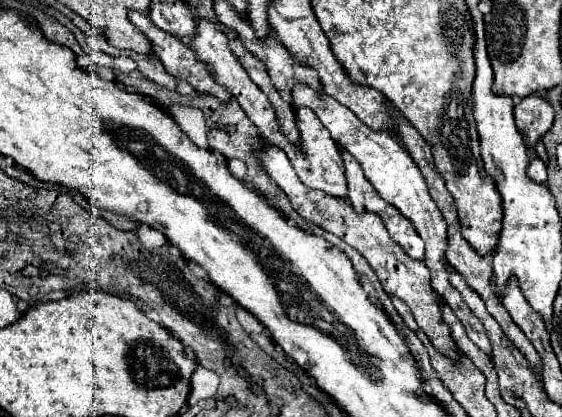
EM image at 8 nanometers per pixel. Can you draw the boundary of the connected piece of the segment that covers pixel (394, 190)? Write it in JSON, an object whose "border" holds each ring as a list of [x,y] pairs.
{"border":[[[297,86],[297,92],[293,92],[293,104],[295,106],[307,106],[311,108],[317,118],[321,120],[321,124],[331,132],[331,138],[343,146],[351,156],[357,158],[357,162],[361,164],[365,178],[375,186],[375,190],[379,192],[379,196],[383,196],[383,200],[387,200],[389,204],[393,204],[417,230],[417,234],[425,240],[425,266],[431,272],[431,284],[433,290],[437,294],[441,294],[445,298],[445,302],[451,306],[451,310],[455,312],[455,316],[461,320],[461,324],[467,330],[467,336],[491,358],[491,344],[487,338],[487,332],[483,328],[483,324],[479,322],[479,318],[469,310],[469,306],[463,302],[463,298],[459,296],[459,292],[451,286],[449,282],[449,272],[445,268],[445,250],[447,250],[447,224],[437,208],[437,204],[433,202],[433,198],[427,192],[427,184],[425,178],[421,176],[417,164],[411,160],[411,156],[407,154],[407,150],[403,150],[397,140],[393,140],[393,136],[385,136],[385,132],[369,132],[369,128],[365,128],[365,124],[361,124],[361,120],[357,120],[357,116],[353,116],[353,112],[349,112],[349,108],[337,104],[337,100],[329,100],[329,96],[317,96],[317,92],[313,92],[311,88],[305,86]]]}

